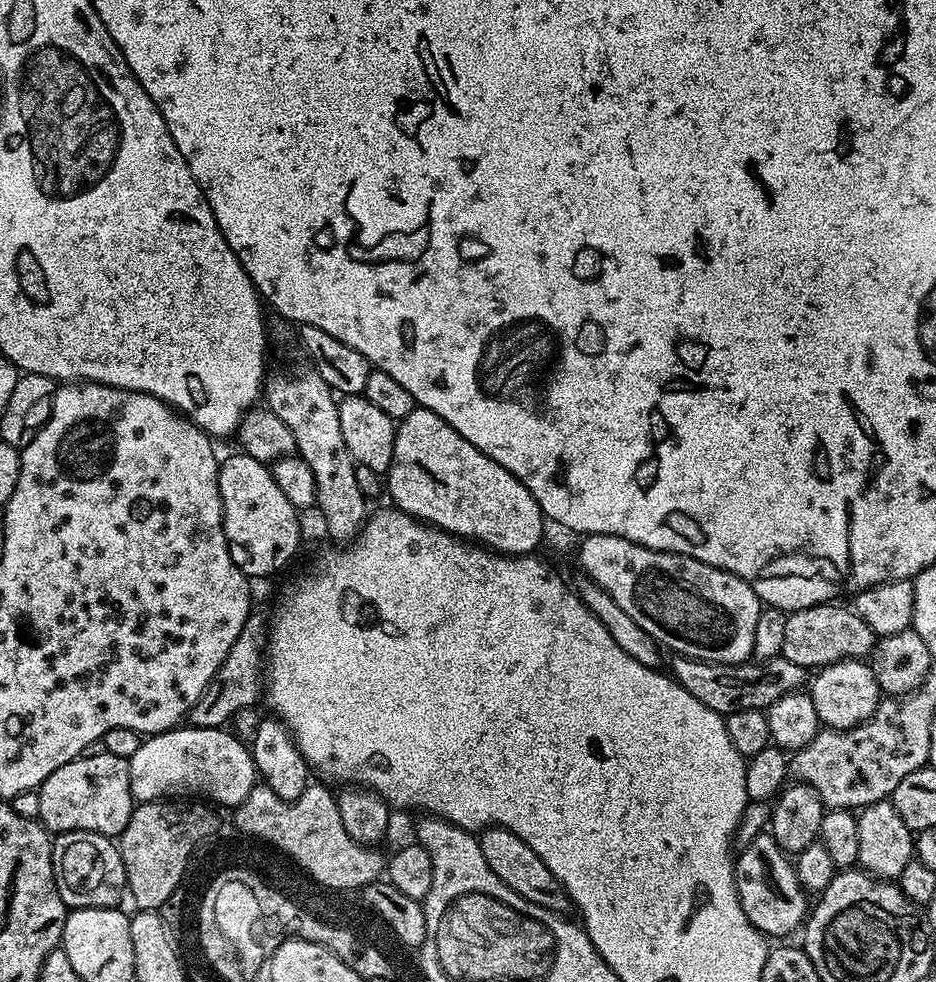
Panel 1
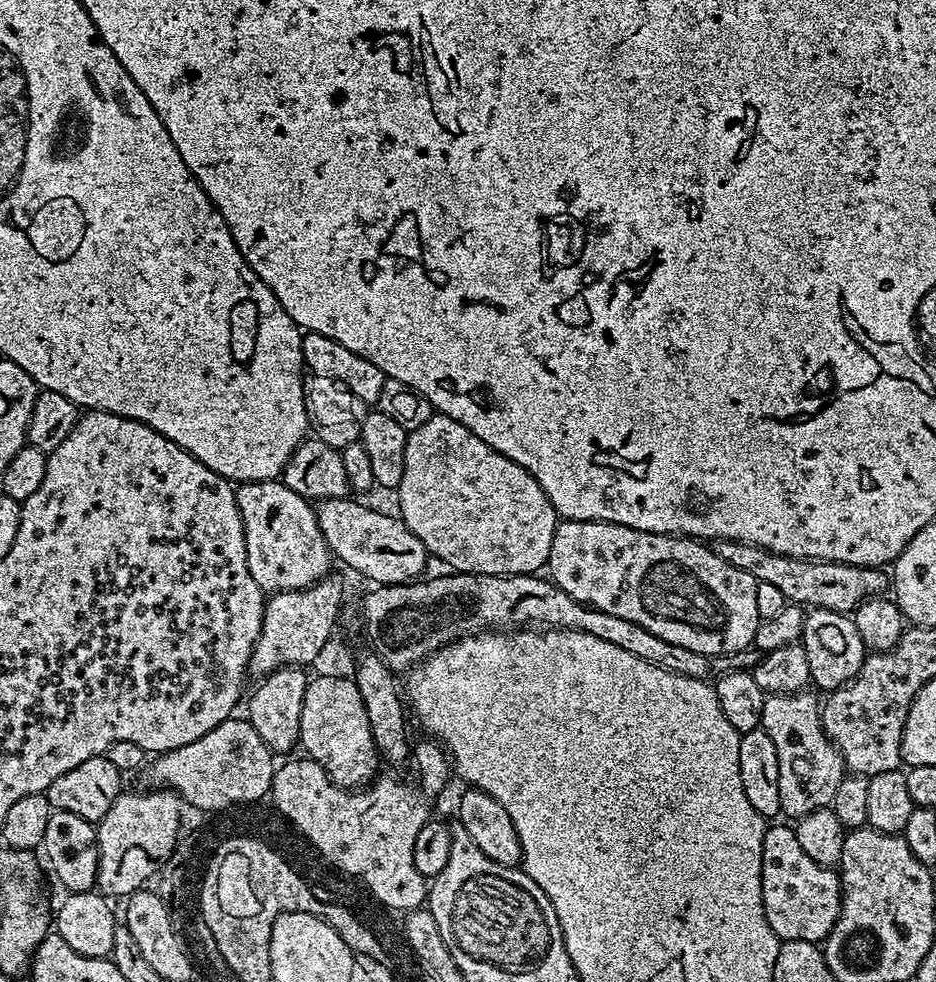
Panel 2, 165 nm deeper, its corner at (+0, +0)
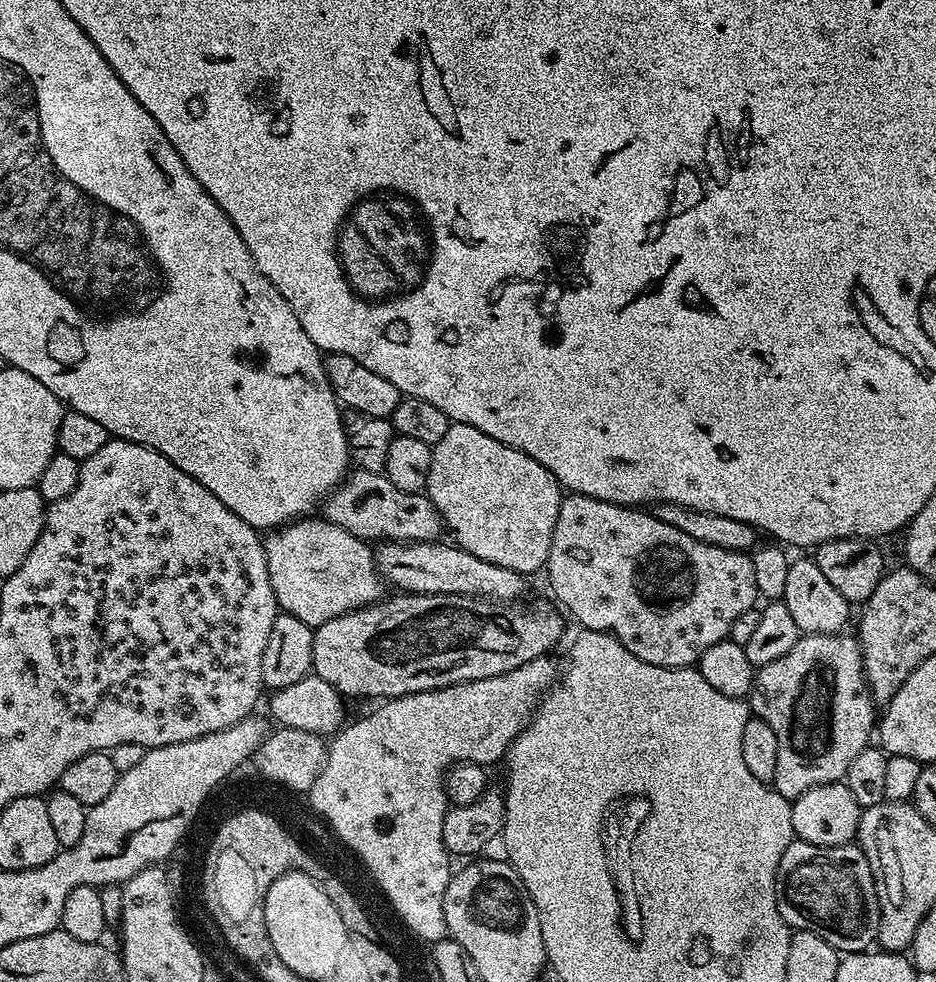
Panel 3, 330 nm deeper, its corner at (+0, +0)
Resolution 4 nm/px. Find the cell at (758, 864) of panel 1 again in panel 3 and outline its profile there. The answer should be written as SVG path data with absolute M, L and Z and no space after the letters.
M793 839L778 862L776 875L776 901L782 918L788 927L802 932L816 932L818 938L830 942L841 954L866 952L877 943L880 935L880 913L876 902L876 879L872 877L866 854L855 844L843 844L837 848L819 848L805 840Z

